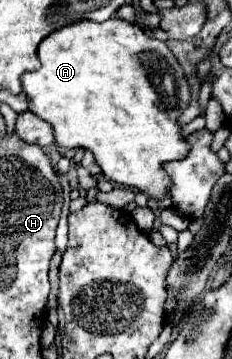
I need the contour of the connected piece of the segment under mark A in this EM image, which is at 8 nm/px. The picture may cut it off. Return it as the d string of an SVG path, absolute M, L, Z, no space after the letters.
M109 18L105 22L79 20L43 38L37 54L41 68L23 74L21 86L27 94L29 110L53 126L55 144L91 150L101 172L111 182L141 188L147 196L161 198L171 186L161 164L185 158L189 150L177 124L177 116L189 104L189 86L167 44L119 18Z

